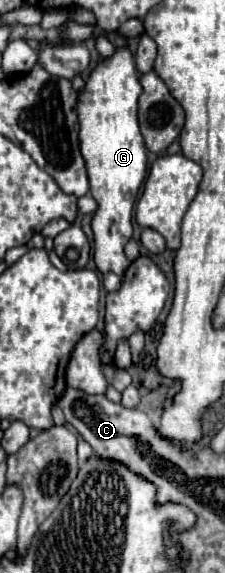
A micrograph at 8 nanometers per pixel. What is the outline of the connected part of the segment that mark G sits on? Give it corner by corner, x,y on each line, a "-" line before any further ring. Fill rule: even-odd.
117,47
115,53
107,59
101,59
97,67
89,73
85,87
81,93
77,93
77,113
79,113
79,139
81,139
81,155
87,163
87,173
89,173
89,187
91,195
95,197
99,211
93,217
93,235
95,235
95,265
101,273
117,273
123,275
125,269
129,267
129,259
123,253
125,243
132,238
133,234
133,210
137,193
145,181
147,175
147,151
143,137
139,133
139,123
137,123
137,99
143,93
143,87
137,77
137,67
135,67
135,57
127,47

